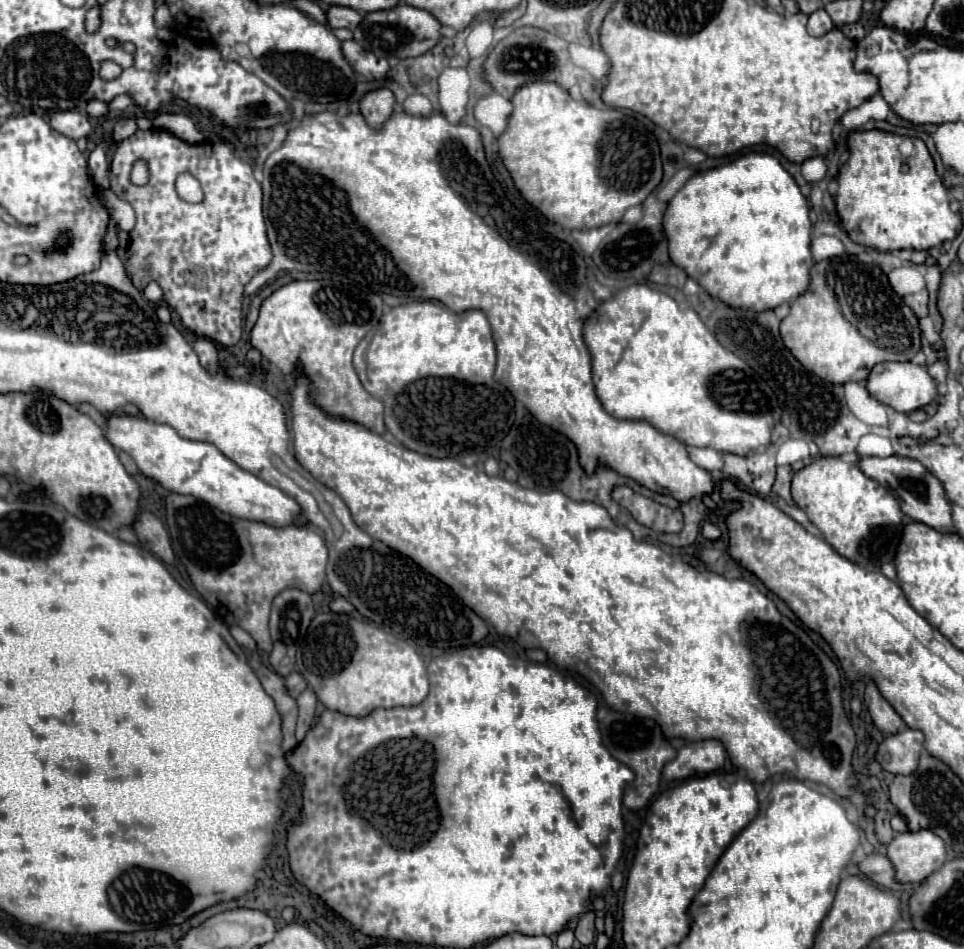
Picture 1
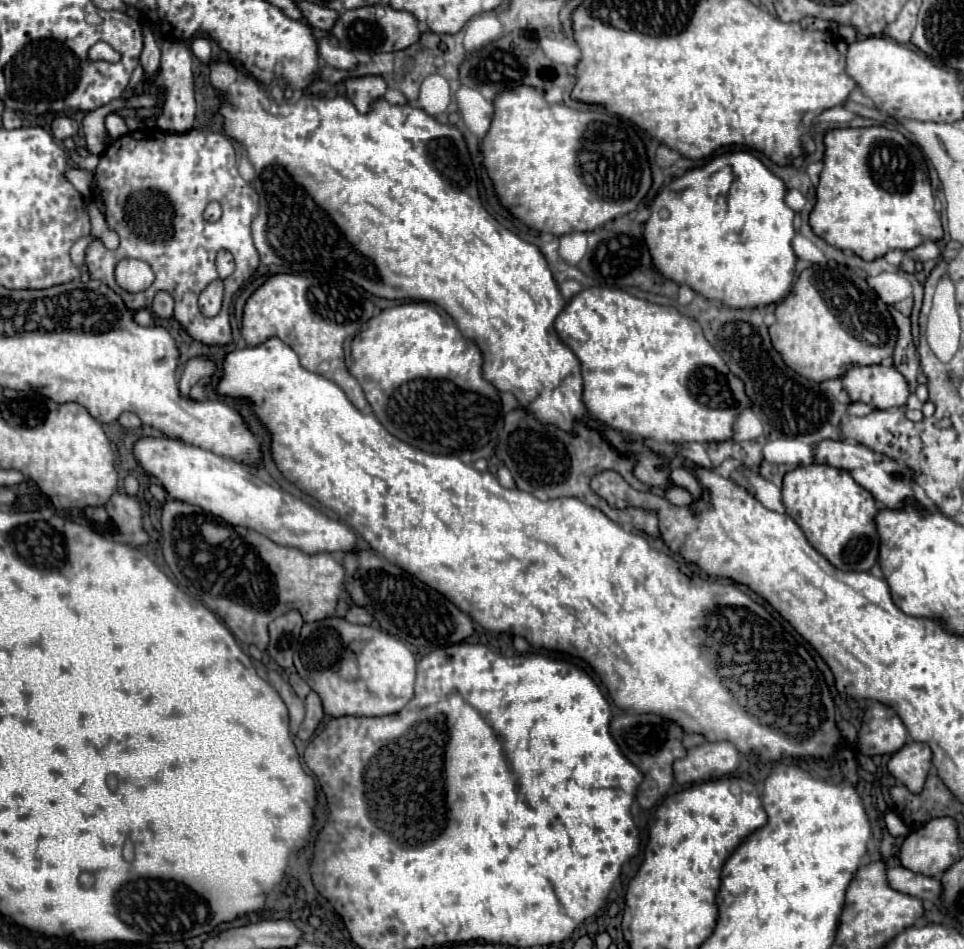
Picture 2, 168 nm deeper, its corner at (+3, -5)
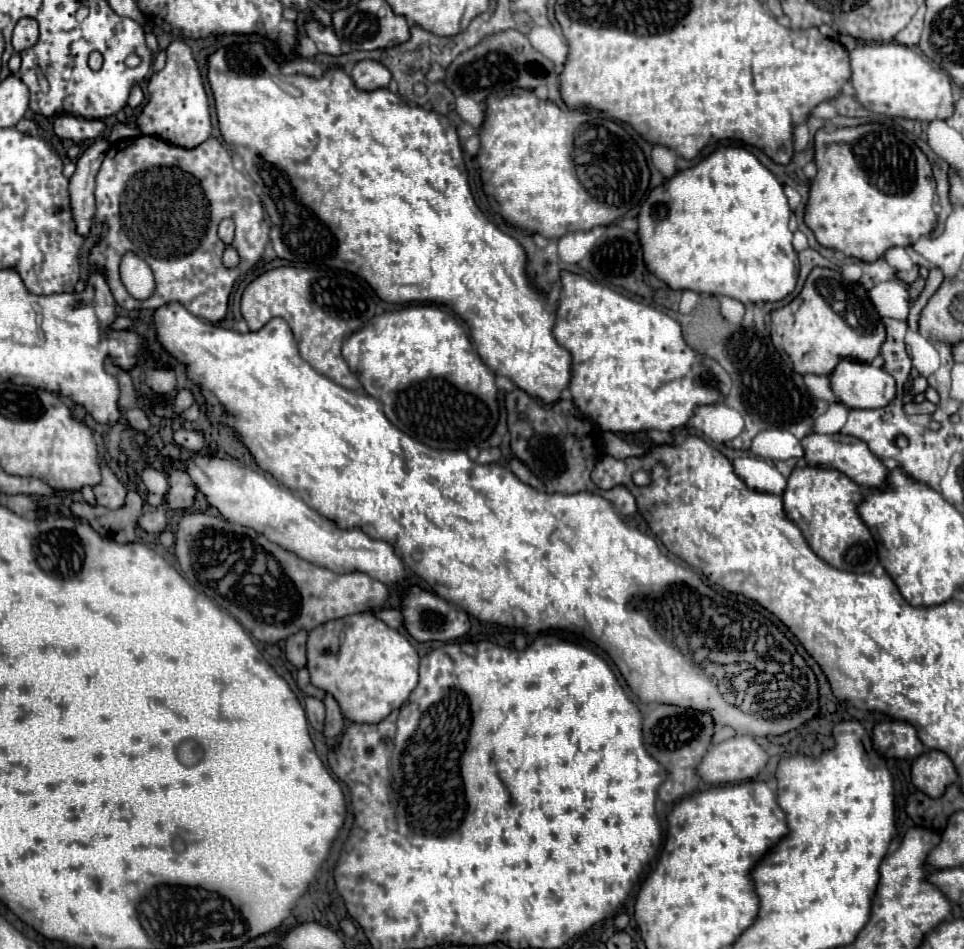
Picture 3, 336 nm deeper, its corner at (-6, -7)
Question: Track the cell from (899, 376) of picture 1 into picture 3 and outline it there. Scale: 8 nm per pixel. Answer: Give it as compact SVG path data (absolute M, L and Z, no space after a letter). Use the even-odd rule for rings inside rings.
M843 360L829 380L841 404L849 408L885 408L897 394L895 378L873 364L851 364Z

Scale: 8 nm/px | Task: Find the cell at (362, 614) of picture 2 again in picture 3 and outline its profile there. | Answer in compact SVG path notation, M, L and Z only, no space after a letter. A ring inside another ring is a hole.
M385 608L385 610L379 610L377 612L377 618L383 620L387 626L391 628L399 628L403 624L403 618L401 618L401 612L395 610L395 608Z

